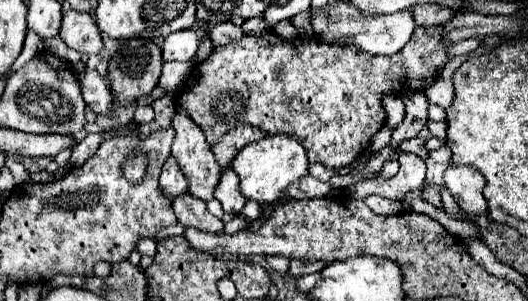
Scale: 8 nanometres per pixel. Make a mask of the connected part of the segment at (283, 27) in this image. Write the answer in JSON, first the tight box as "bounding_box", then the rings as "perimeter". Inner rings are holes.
{"bounding_box":[274,19,298,39],"perimeter":[[[290,19],[276,23],[276,25],[274,25],[274,33],[282,35],[284,39],[294,39],[294,37],[298,35],[298,31],[296,31],[296,27],[292,25],[292,21],[290,21]]]}

